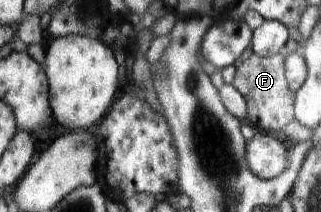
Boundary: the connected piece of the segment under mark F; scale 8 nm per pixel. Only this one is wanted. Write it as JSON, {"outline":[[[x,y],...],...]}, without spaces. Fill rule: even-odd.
{"outline":[[[253,53],[236,69],[233,86],[245,98],[248,105],[248,123],[251,127],[264,133],[280,135],[282,129],[294,119],[295,94],[289,86],[285,75],[285,53],[261,57]]]}

